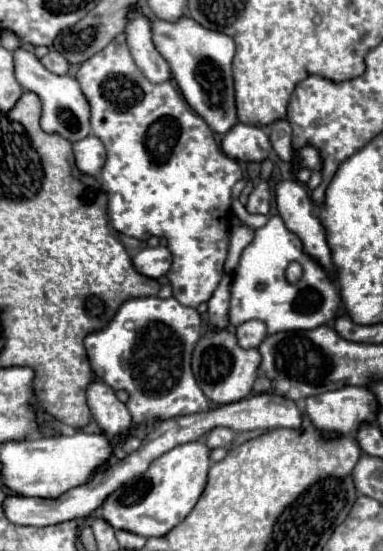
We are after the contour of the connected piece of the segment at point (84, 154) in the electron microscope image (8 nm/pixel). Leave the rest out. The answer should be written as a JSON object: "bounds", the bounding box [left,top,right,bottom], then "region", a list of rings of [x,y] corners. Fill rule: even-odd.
{"bounds":[73,137,107,177],"region":[[[87,137],[73,145],[77,169],[91,177],[99,177],[99,169],[103,169],[103,161],[107,161],[107,153],[103,143],[97,137]]]}

